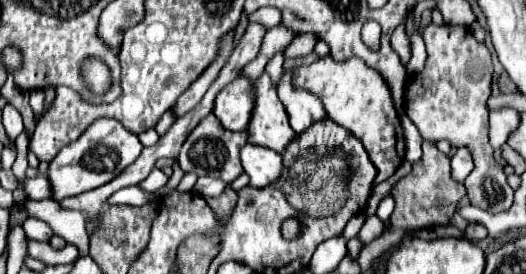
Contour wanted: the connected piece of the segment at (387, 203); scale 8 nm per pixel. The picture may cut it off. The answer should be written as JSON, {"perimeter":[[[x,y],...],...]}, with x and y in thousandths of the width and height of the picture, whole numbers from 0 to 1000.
{"perimeter":[[[740,712],[724,734],[721,763],[717,763],[715,781],[724,799],[724,807],[738,807],[745,774],[751,759],[751,734],[745,712]]]}

